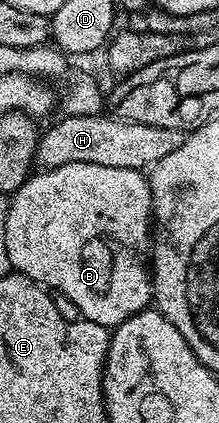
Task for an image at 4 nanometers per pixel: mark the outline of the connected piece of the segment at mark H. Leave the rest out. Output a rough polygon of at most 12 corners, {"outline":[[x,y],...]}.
{"outline":[[99,113],[62,116],[35,165],[147,171],[186,129]]}

